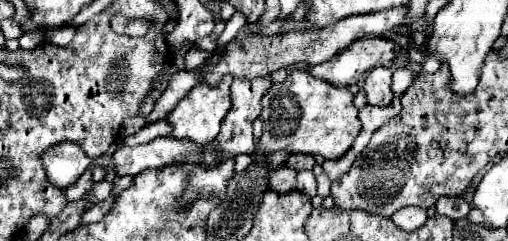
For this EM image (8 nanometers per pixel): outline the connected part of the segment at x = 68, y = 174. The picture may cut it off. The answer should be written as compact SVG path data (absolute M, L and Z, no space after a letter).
M62 141L42 155L46 177L52 185L66 189L90 167L94 161L72 141Z

